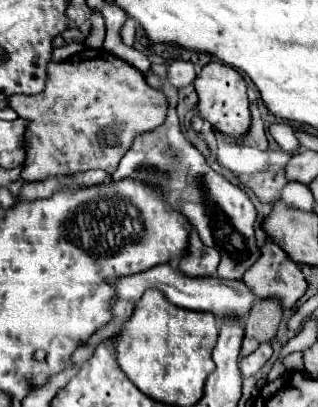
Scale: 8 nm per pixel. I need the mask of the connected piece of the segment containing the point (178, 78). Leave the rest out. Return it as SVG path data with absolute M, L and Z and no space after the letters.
M176 60L170 64L168 68L168 82L176 88L182 88L182 86L188 86L192 80L196 78L196 72L194 72L194 64L192 62L184 62L184 60Z

